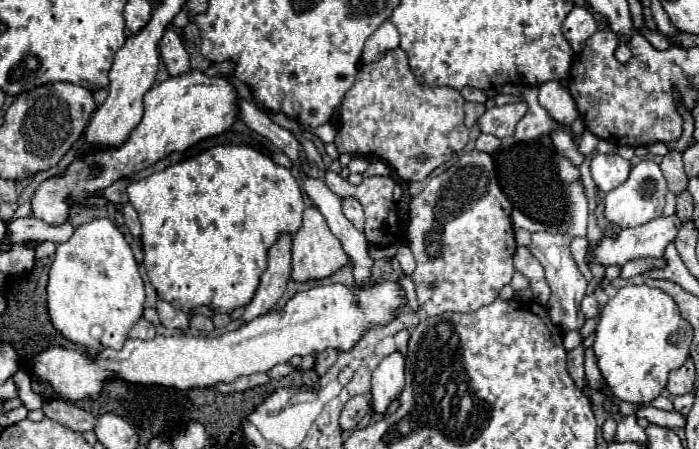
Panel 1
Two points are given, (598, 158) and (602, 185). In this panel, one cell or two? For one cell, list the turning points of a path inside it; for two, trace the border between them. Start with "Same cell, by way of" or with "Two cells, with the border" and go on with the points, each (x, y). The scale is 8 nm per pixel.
Same cell, by way of (600, 172)

